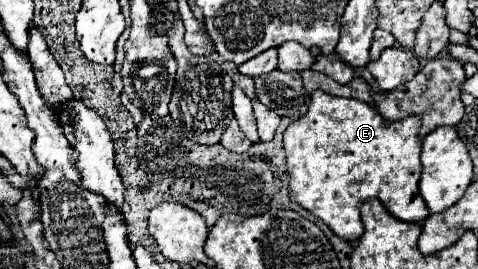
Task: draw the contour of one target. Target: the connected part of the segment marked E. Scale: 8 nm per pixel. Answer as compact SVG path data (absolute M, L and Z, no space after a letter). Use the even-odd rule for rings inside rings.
M322 90L312 94L312 104L308 112L292 122L284 132L284 150L288 160L288 194L290 200L318 216L338 238L352 242L358 240L364 232L360 220L360 204L378 198L384 208L404 222L418 224L428 218L428 206L424 204L418 192L418 180L422 174L420 164L420 116L410 116L402 122L388 122L382 118L370 104L356 98L336 98Z

